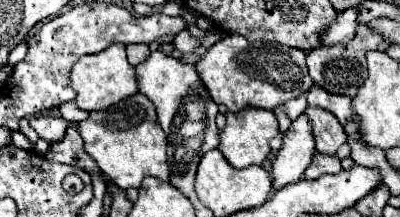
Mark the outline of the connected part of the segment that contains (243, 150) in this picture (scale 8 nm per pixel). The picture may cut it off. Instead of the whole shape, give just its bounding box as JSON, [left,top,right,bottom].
[218,108,280,170]

